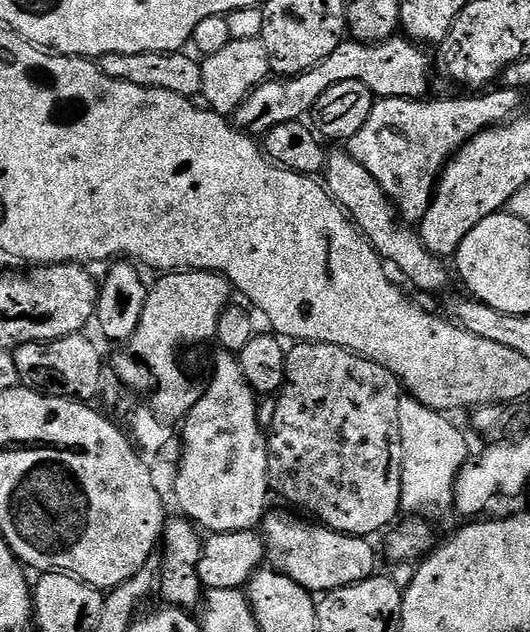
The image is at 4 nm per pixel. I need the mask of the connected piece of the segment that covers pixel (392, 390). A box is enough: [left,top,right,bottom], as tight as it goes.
[268,343,403,537]

